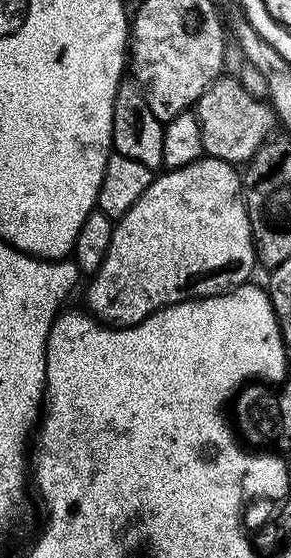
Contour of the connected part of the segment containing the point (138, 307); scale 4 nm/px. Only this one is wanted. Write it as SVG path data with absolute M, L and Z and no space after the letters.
M202 155L198 161L193 161L190 165L184 165L178 169L171 169L154 176L151 187L139 195L139 203L127 211L113 227L111 243L103 263L92 274L89 285L89 306L88 312L96 317L98 321L110 327L124 327L126 325L138 325L143 319L147 319L155 311L166 309L168 305L178 305L181 301L196 301L202 297L214 297L216 293L228 293L237 285L246 284L253 273L253 265L258 264L257 251L253 243L253 232L249 226L249 216L245 210L245 198L243 196L243 177L234 166L228 161L220 161L208 155Z

